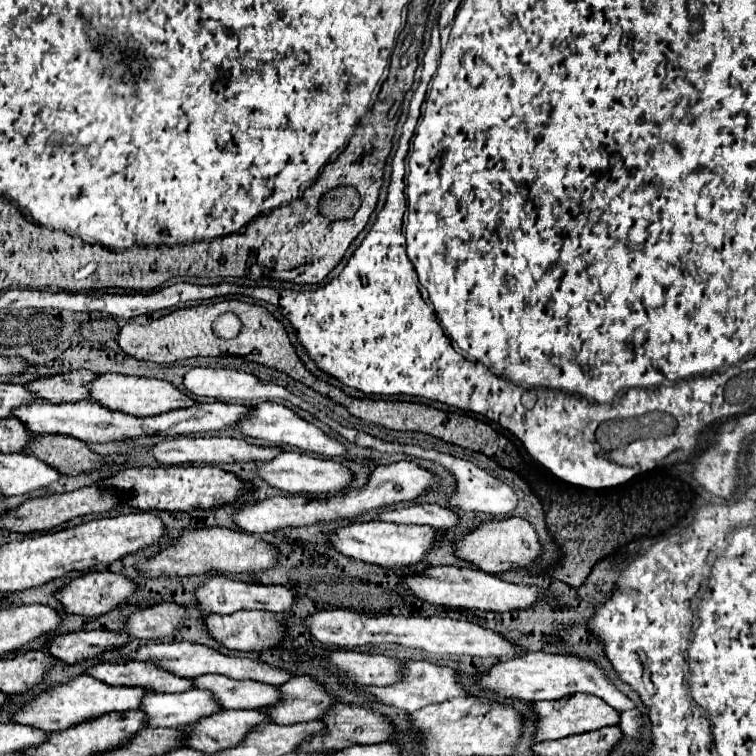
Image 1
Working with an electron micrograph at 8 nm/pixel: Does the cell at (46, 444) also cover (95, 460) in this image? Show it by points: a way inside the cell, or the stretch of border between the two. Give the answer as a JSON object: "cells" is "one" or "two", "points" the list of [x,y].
{"cells":"one","points":[[70,455]]}

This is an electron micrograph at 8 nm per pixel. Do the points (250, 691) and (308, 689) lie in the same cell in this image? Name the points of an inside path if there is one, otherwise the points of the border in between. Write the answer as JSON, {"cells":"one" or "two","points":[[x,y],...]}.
{"cells":"two","points":[[260,710],[265,707],[275,706],[278,702],[280,702],[280,691],[278,686]]}

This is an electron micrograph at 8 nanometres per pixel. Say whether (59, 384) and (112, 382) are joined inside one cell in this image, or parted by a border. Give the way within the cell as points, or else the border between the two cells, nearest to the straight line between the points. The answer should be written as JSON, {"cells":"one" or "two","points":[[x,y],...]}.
{"cells":"two","points":[[88,400],[89,392],[87,391],[87,385],[91,381],[93,381],[93,379],[95,379],[96,374]]}

